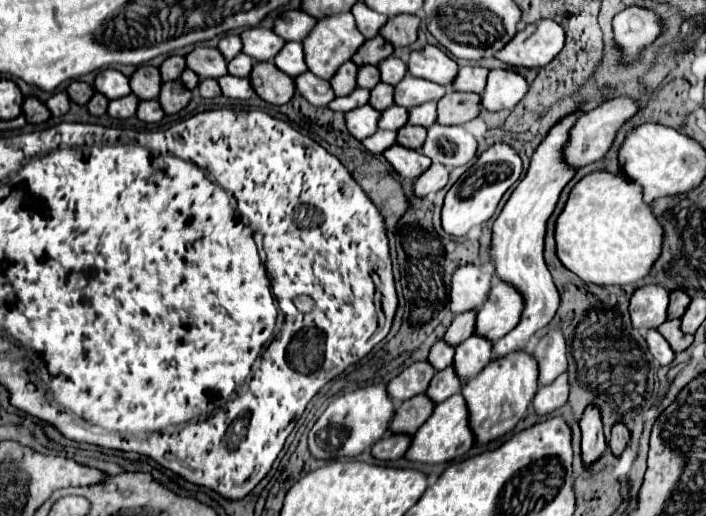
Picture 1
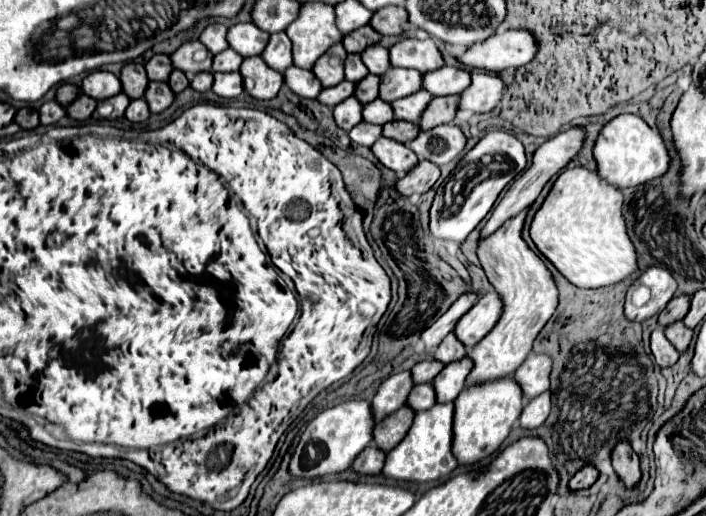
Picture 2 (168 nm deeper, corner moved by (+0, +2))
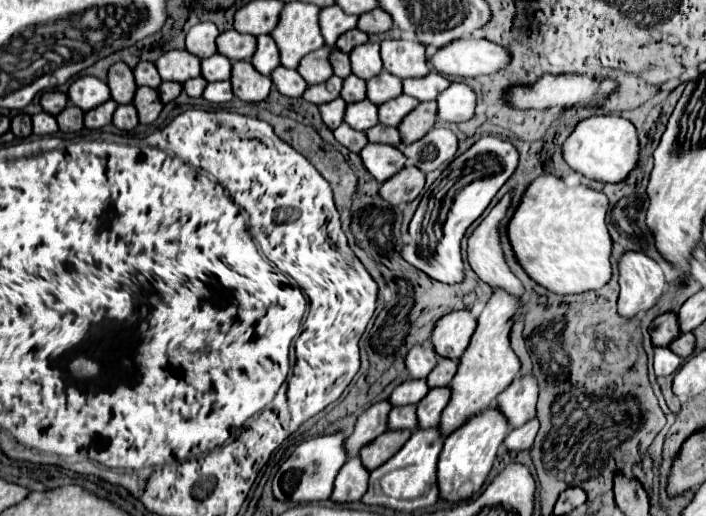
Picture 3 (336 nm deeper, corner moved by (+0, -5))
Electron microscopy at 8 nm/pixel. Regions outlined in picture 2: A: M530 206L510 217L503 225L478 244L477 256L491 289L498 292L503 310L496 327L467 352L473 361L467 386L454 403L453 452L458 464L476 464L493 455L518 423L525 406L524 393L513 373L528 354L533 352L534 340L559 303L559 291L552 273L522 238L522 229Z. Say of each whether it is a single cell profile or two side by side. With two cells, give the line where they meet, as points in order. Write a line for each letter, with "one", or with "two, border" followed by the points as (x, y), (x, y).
A: two, border (512, 376), (504, 375), (467, 386)

